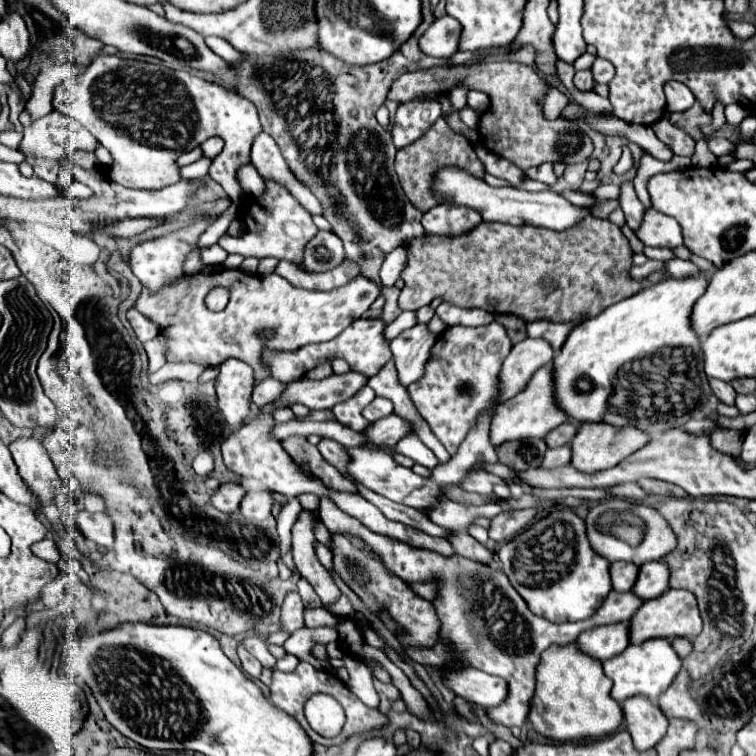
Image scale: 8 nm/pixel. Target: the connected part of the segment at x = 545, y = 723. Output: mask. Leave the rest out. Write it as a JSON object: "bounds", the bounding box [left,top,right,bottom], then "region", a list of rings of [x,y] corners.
{"bounds":[529,642,623,742],"region":[[[573,642],[569,646],[549,646],[541,654],[541,662],[537,666],[537,688],[531,700],[529,720],[535,732],[555,740],[555,742],[579,742],[585,738],[605,738],[619,730],[623,724],[623,710],[611,698],[611,682],[605,678],[601,670],[601,662],[593,662],[593,658],[585,658],[585,654],[577,654],[573,650]]]}

